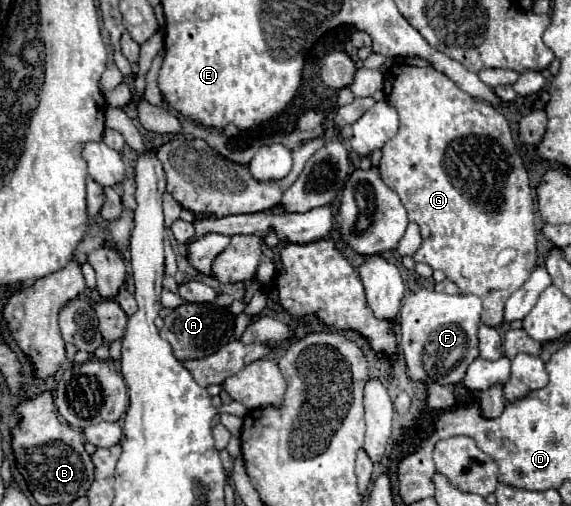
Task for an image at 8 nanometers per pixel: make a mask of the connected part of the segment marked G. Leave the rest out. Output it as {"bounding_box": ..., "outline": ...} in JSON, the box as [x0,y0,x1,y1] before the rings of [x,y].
{"bounding_box":[380,64,536,326],"outline":[[[394,64],[392,68],[388,68],[388,74],[384,76],[384,94],[386,100],[398,110],[400,116],[400,132],[388,140],[382,146],[382,160],[380,160],[380,176],[384,180],[384,184],[388,188],[392,188],[406,212],[408,212],[408,220],[416,222],[420,226],[422,232],[422,246],[416,252],[416,262],[426,262],[430,264],[434,270],[442,270],[446,274],[448,280],[452,280],[462,294],[474,294],[480,296],[484,310],[482,310],[482,322],[488,326],[498,326],[502,324],[502,314],[504,314],[504,304],[510,298],[512,292],[516,292],[532,274],[532,270],[536,268],[536,226],[534,226],[534,194],[530,188],[530,180],[526,174],[526,168],[522,164],[522,158],[516,150],[516,144],[512,140],[510,134],[510,126],[506,122],[506,118],[488,102],[484,100],[476,100],[470,94],[462,92],[446,74],[438,72],[434,66],[426,66],[426,68],[416,68],[416,66],[408,66],[408,64]]]}

